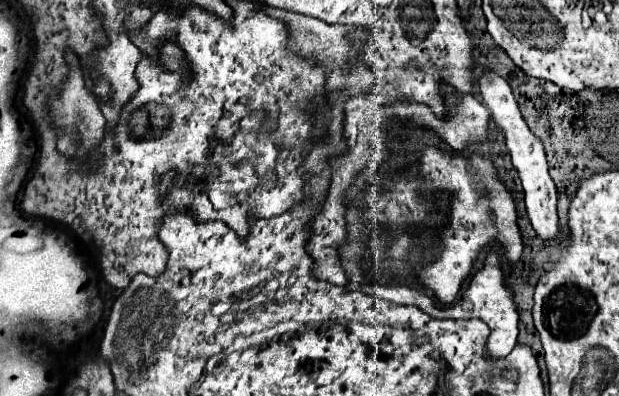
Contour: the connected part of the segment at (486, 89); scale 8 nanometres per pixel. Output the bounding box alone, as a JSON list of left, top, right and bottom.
[478,71,562,245]

